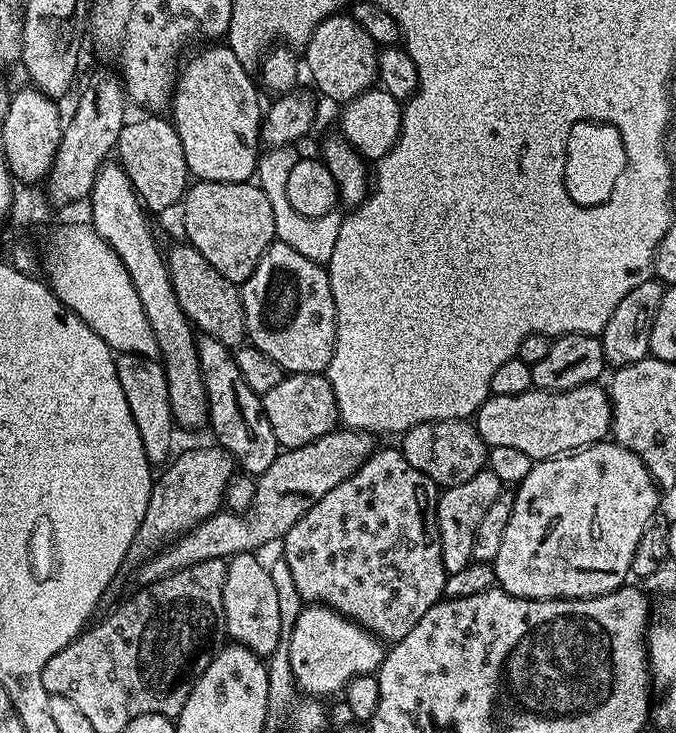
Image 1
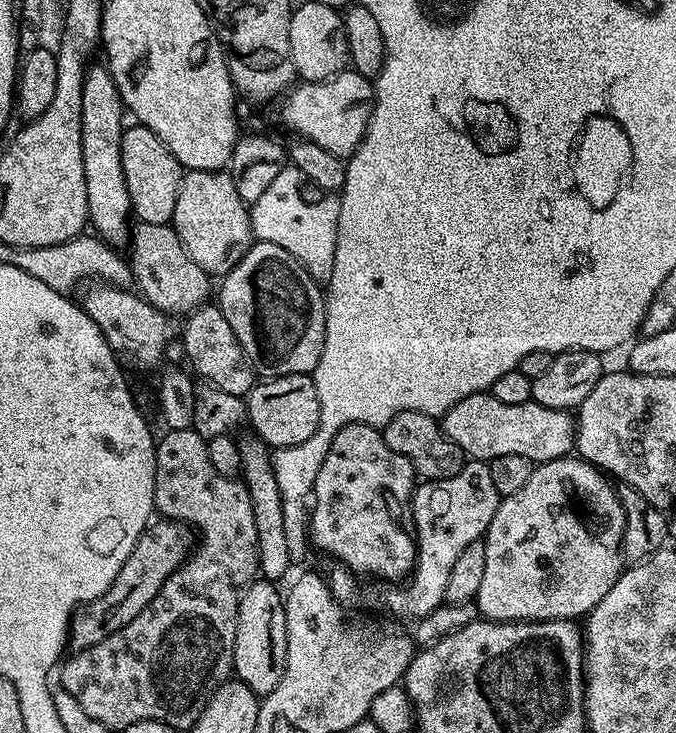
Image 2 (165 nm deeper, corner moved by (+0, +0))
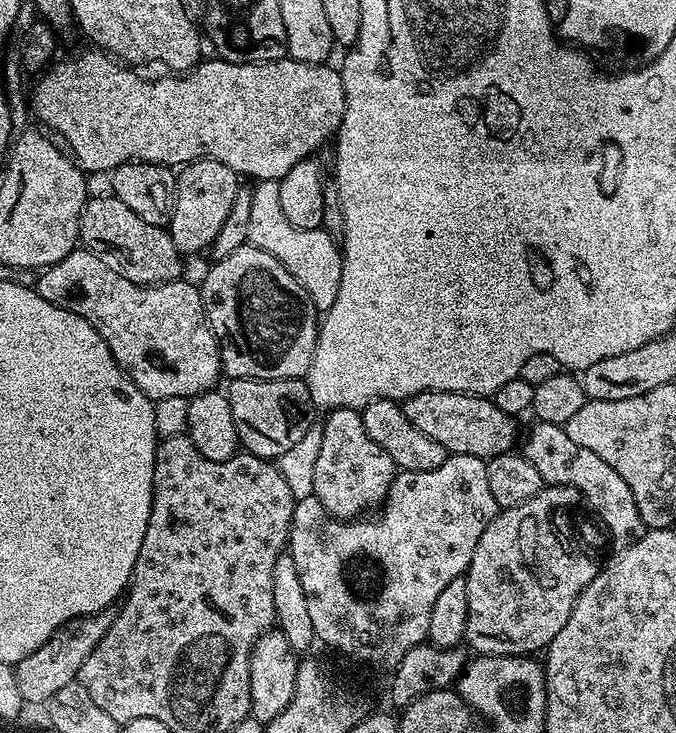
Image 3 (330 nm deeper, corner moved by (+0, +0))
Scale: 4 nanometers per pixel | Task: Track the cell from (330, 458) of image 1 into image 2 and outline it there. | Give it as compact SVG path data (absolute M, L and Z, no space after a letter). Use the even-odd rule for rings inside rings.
M165 518L157 519L149 523L143 534L138 538L134 550L130 550L130 558L122 562L122 570L110 582L110 586L98 598L94 598L88 604L82 604L72 614L68 625L67 643L72 652L81 652L90 646L98 646L102 638L114 634L114 630L122 630L126 622L134 622L150 602L162 590L166 578L174 574L184 565L185 560L194 551L194 532L188 525L180 523L179 520Z

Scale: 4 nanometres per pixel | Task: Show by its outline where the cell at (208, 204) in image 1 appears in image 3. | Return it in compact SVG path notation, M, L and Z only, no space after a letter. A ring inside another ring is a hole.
M193 160L191 164L183 165L179 169L176 178L176 201L167 230L174 238L174 246L178 246L180 253L211 249L214 238L218 238L218 230L222 230L226 217L230 215L230 206L234 206L234 198L241 187L241 177L222 162Z

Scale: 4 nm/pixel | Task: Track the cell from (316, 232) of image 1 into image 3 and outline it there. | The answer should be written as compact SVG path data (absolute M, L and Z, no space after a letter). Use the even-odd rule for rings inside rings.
M261 180L252 188L248 243L273 254L307 290L317 311L328 311L338 294L341 281L343 253L339 243L322 228L297 229L285 218L280 207L278 180Z

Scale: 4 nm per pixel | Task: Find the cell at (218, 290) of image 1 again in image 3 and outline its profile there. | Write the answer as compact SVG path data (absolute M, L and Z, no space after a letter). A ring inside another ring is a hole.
M93 195L85 204L80 215L79 243L87 247L110 270L122 274L122 278L130 278L135 284L165 284L171 280L181 279L184 268L182 253L174 246L174 238L167 228L150 226L150 222L138 218L130 206L123 204L117 196Z

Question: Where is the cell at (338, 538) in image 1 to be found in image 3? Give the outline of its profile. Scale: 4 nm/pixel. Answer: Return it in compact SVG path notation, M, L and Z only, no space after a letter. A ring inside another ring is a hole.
M333 407L322 420L322 447L314 461L314 490L312 495L322 502L329 517L346 521L357 519L367 508L383 505L398 471L396 463L366 434L360 412L355 407Z

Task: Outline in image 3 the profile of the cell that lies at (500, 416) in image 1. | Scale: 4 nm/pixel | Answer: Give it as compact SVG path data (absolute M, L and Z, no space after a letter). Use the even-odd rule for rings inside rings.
M460 391L423 392L403 401L402 407L413 426L422 430L422 434L430 434L434 442L442 442L444 449L453 456L473 456L487 462L517 447L517 417L506 414L506 410L498 410L495 399L462 394Z

